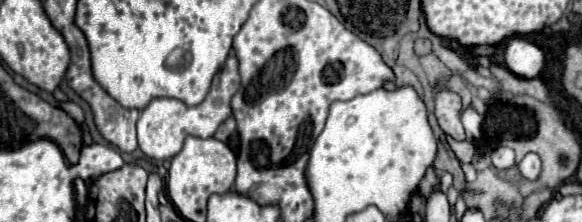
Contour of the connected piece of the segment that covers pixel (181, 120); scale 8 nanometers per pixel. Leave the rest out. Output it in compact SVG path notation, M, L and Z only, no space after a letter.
M228 56L224 62L224 68L220 74L212 80L212 88L206 96L206 100L198 106L186 106L180 100L174 98L154 98L138 118L138 144L140 150L156 160L172 158L182 150L186 136L198 136L198 138L210 138L218 130L218 126L232 114L230 110L230 98L236 94L240 86L238 76L238 60L234 56Z

